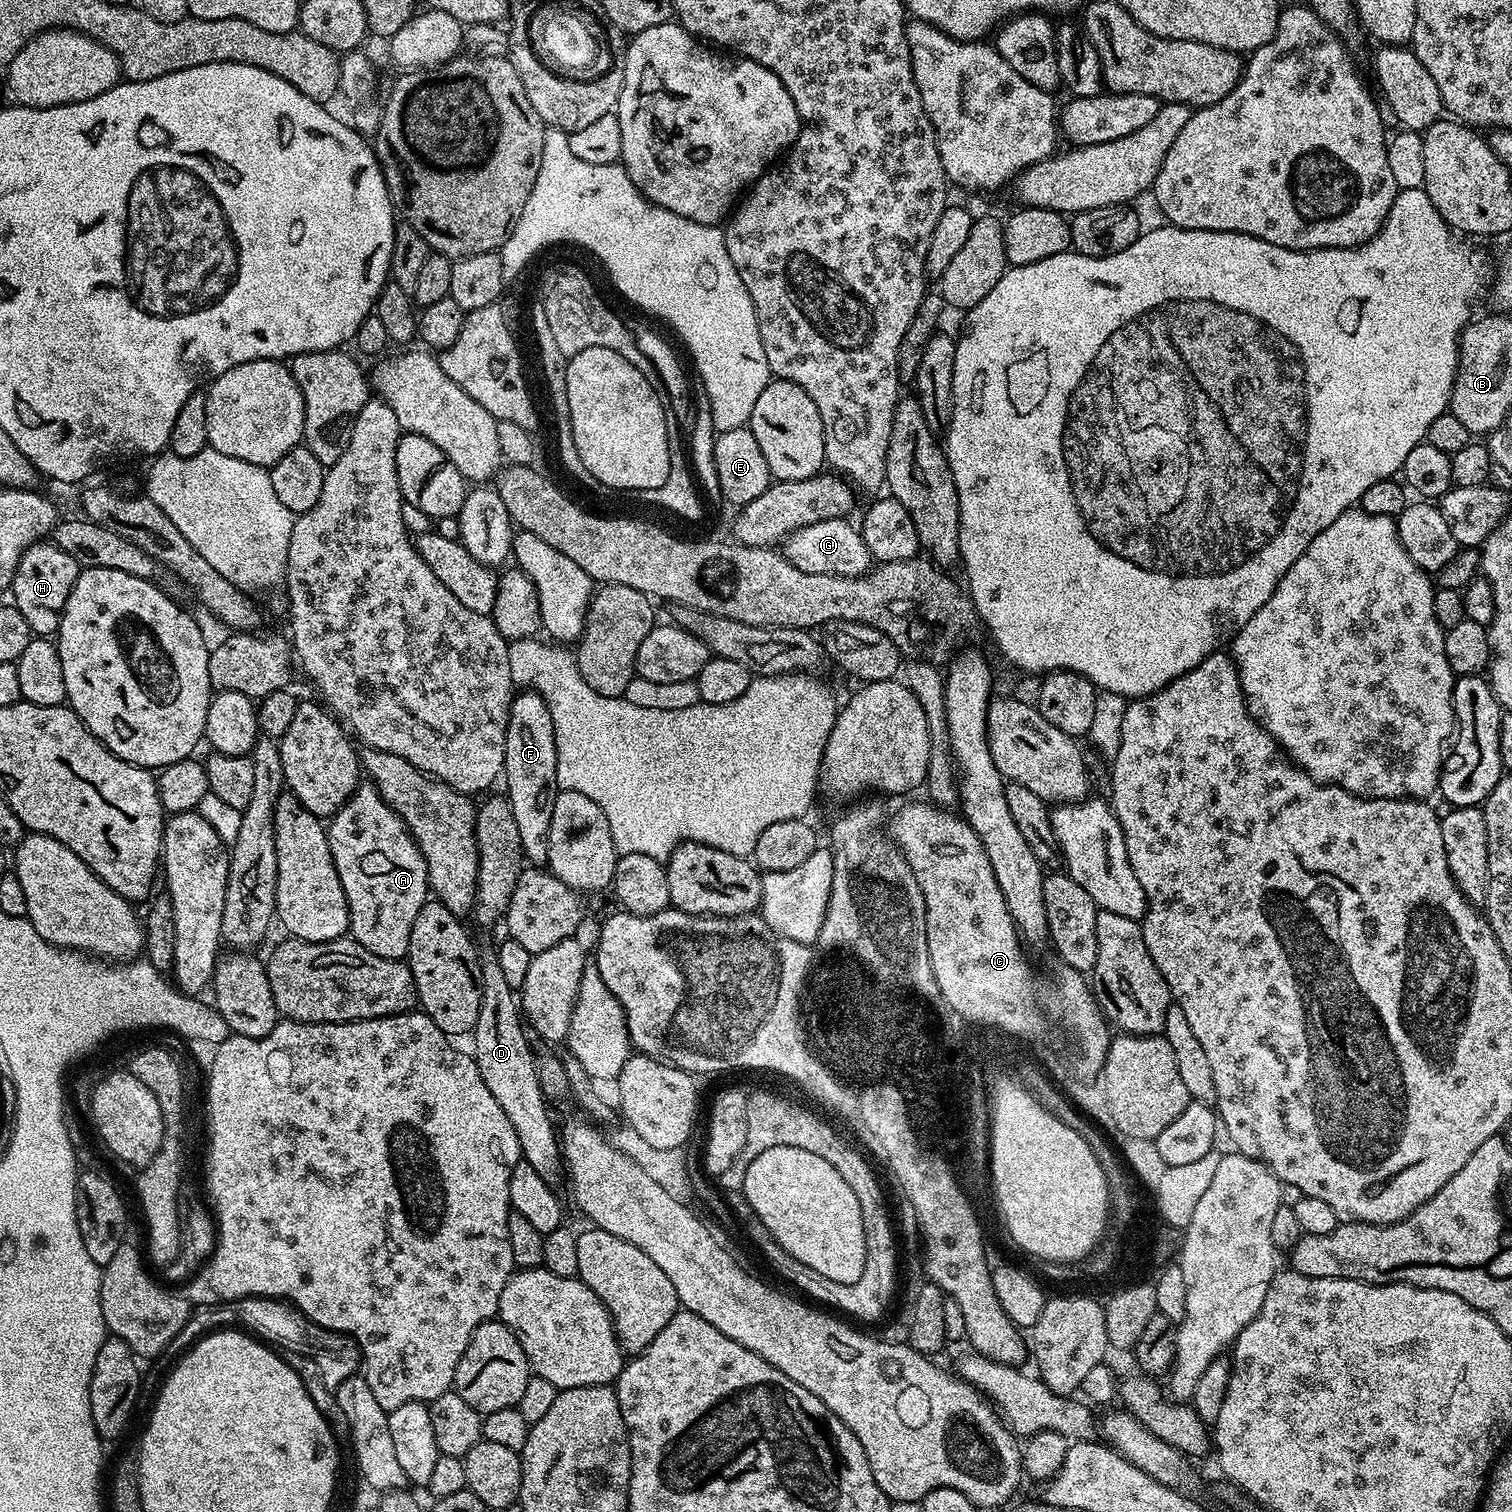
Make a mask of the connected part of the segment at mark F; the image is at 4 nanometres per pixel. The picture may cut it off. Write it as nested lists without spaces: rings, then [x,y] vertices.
[[[524,690],[512,697],[512,705],[508,711],[502,784],[508,787],[506,799],[512,807],[514,822],[518,822],[519,841],[522,842],[525,859],[536,866],[547,863],[550,818],[554,814],[558,791],[556,739],[550,710],[543,696],[535,690]]]

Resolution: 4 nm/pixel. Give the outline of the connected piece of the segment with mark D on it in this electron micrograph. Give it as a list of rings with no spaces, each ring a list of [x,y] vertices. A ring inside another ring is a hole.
[[[495,959],[483,961],[480,989],[482,1006],[474,1029],[474,1059],[482,1074],[482,1082],[486,1082],[490,1094],[494,1094],[498,1106],[502,1106],[502,1114],[510,1118],[510,1126],[514,1126],[514,1134],[518,1134],[522,1159],[530,1162],[530,1166],[534,1166],[548,1184],[555,1185],[556,1179],[562,1176],[562,1140],[558,1128],[552,1125],[552,1116],[548,1113],[549,1101],[540,1087],[538,1060],[532,1057],[532,1048],[528,1045],[529,1033],[522,1023],[517,993],[506,983],[502,966],[498,966]]]

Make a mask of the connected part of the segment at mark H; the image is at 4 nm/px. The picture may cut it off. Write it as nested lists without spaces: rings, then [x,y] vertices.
[[[33,542],[25,548],[16,573],[12,575],[10,596],[13,596],[11,599],[14,606],[22,614],[22,618],[26,618],[37,637],[48,638],[59,633],[60,616],[81,571],[81,565],[77,564],[73,556],[66,554],[51,542]]]

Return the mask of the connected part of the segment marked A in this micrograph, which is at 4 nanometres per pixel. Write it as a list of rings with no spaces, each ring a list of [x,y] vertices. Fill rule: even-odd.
[[[361,782],[351,798],[327,821],[326,831],[330,854],[334,858],[334,866],[348,903],[351,939],[382,958],[404,960],[408,955],[414,918],[418,918],[422,906],[430,899],[426,864],[407,826],[400,815],[380,797],[380,792],[371,782]]]

